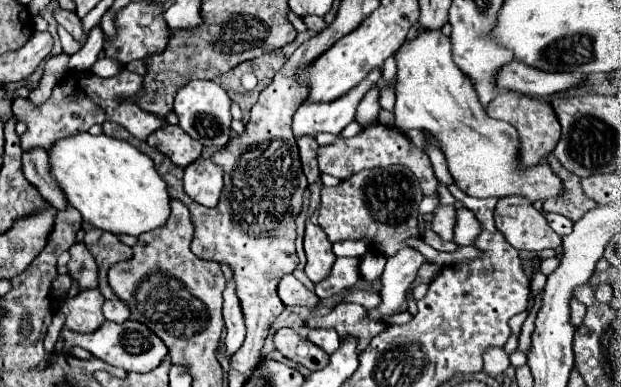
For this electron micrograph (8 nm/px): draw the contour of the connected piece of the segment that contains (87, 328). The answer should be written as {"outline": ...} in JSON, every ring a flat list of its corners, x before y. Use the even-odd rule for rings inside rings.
{"outline":[[98,289,82,291,72,299,60,299,54,303,56,311,62,311,66,315,66,327,72,331,80,333,94,333,102,323,102,305,104,305,104,295]]}

